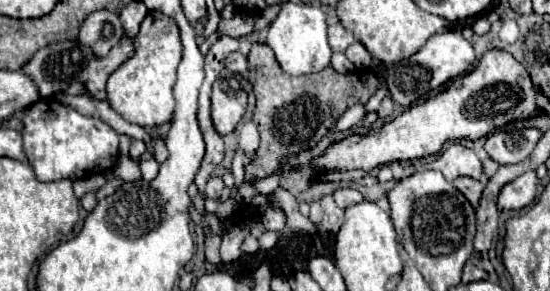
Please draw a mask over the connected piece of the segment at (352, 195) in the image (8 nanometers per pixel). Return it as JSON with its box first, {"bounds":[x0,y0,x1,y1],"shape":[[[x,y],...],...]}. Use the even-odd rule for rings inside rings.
{"bounds":[333,188,363,208],"shape":[[[339,188],[339,190],[335,190],[333,198],[335,198],[335,202],[337,202],[339,208],[347,208],[351,204],[363,202],[363,194],[359,190],[351,190],[351,188]]]}

